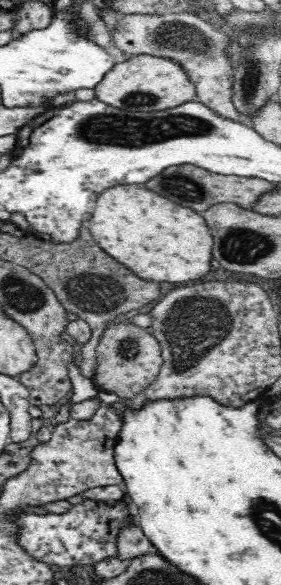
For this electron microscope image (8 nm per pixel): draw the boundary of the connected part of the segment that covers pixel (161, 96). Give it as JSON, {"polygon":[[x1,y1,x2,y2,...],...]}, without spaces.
{"polygon":[[135,55,125,63,117,63,103,81,95,87,95,99,133,113,155,113,173,109,193,101,197,95,197,85,191,83,187,71,167,57,153,57,153,55]]}

